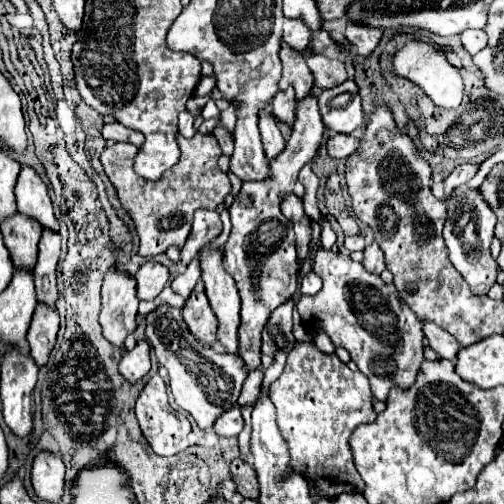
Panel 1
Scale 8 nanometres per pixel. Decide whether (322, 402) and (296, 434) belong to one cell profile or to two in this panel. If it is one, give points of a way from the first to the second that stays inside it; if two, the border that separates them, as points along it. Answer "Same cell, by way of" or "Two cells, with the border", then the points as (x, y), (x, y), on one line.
Same cell, by way of (316, 425)

